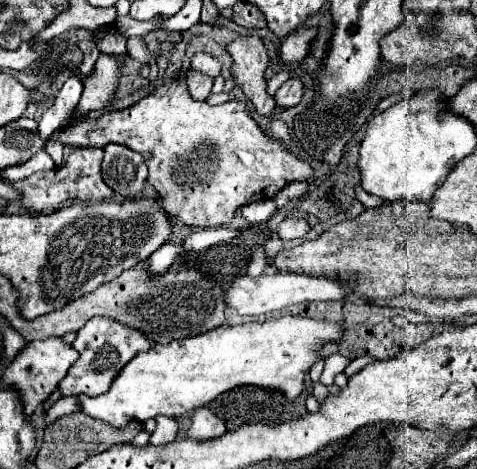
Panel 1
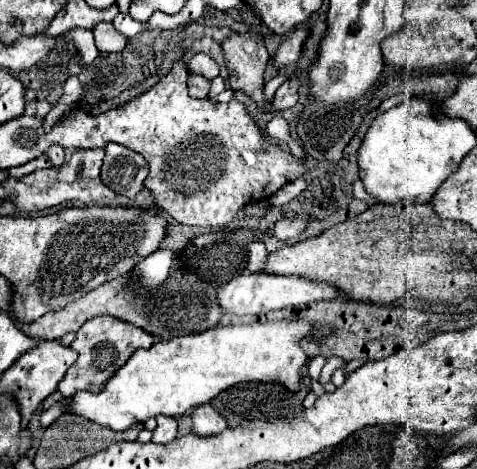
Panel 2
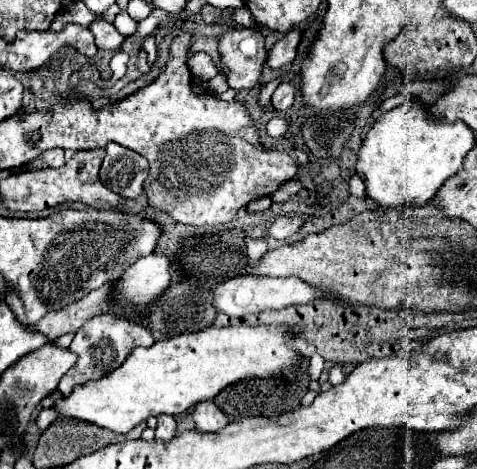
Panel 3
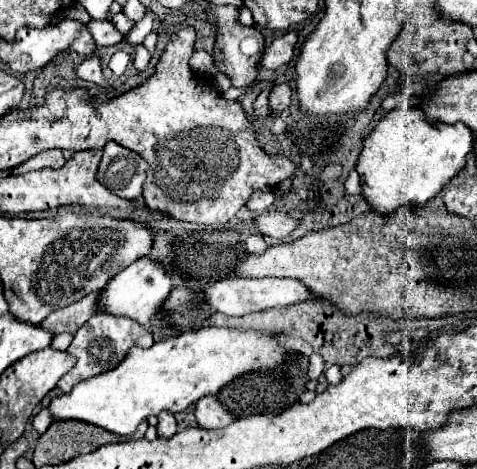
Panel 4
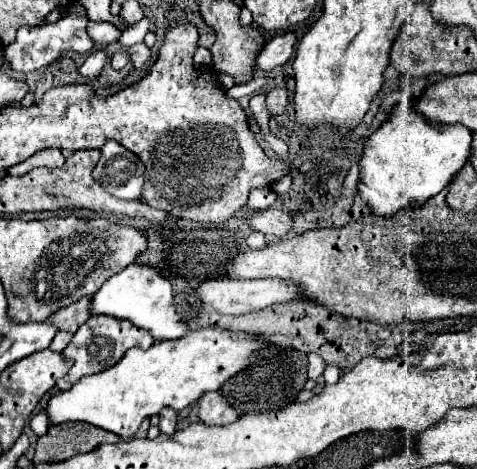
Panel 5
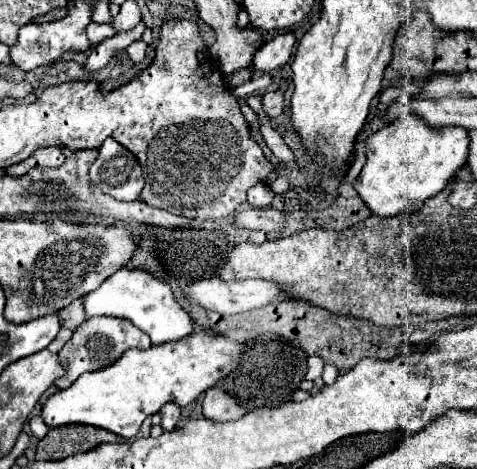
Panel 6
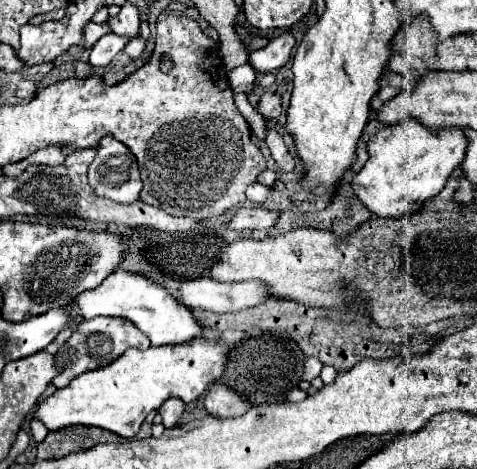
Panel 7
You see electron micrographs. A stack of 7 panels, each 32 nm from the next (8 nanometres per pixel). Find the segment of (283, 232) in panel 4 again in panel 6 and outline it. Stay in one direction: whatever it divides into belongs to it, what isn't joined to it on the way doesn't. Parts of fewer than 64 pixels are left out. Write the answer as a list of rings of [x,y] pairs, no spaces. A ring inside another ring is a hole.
[[[244,208],[234,216],[234,228],[262,230],[270,234],[278,232],[282,226],[284,226],[284,216],[274,208]]]

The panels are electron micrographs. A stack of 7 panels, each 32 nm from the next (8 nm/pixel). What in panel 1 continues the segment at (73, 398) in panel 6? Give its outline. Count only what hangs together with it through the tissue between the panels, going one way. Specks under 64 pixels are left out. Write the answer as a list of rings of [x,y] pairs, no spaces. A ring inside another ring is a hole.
[[[282,316],[276,320],[266,320],[262,324],[252,322],[244,326],[218,326],[200,336],[190,336],[182,340],[172,340],[170,344],[154,344],[146,352],[138,352],[112,380],[110,390],[100,396],[78,394],[78,410],[90,418],[102,420],[114,428],[124,428],[130,422],[144,422],[156,416],[172,416],[182,418],[196,408],[206,406],[218,394],[232,390],[242,384],[276,388],[284,392],[288,398],[296,398],[304,388],[304,374],[310,366],[322,356],[320,348],[342,334],[342,328],[332,322],[318,322],[310,318],[294,318]]]

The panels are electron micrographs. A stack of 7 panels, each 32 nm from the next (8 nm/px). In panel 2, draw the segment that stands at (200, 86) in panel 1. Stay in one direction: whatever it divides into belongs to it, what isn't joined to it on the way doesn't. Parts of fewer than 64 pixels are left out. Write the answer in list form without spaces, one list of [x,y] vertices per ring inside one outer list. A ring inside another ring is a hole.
[[[190,74],[188,84],[190,84],[192,96],[208,96],[208,92],[210,92],[210,80],[204,80],[202,76]]]

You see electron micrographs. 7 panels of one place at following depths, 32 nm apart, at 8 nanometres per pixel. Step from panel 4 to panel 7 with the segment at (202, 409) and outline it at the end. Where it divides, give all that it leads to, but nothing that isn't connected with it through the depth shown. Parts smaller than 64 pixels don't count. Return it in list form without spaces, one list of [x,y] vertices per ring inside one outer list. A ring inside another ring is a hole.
[[[214,382],[206,394],[204,406],[206,406],[208,414],[228,418],[228,416],[244,414],[252,404],[246,398],[242,398],[236,390],[232,390],[230,386],[226,386],[222,382]]]

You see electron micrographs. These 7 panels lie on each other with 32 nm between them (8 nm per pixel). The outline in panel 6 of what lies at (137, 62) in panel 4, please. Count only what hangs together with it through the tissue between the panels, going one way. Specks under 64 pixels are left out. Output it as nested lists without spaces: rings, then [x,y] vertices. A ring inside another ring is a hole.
[[[138,40],[138,42],[134,42],[132,46],[126,48],[126,54],[130,56],[132,62],[140,62],[144,58],[144,54],[146,54],[146,48],[148,48],[148,44],[144,40]]]

